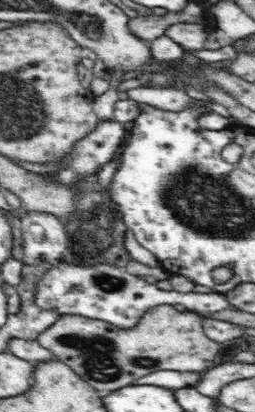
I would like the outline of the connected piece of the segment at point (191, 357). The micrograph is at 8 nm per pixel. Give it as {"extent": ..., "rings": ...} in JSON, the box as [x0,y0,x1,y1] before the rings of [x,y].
{"extent":[38,304,221,392],"rings":[[[170,304],[150,308],[130,329],[117,328],[102,320],[62,315],[50,329],[40,333],[38,341],[94,389],[110,392],[162,369],[202,374],[214,367],[214,357],[221,349],[218,342],[206,336],[202,317],[190,310],[178,311]]]}

